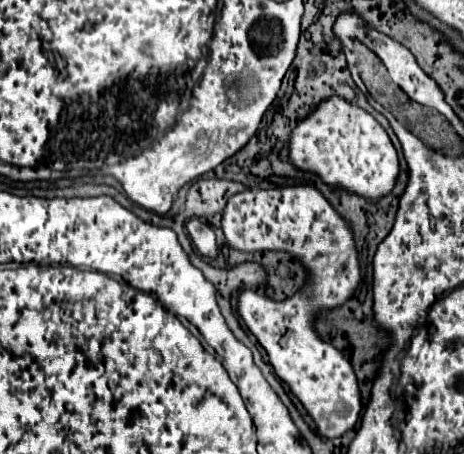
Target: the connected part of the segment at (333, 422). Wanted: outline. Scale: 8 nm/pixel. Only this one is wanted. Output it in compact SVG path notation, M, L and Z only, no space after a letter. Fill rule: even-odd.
M282 186L272 190L244 190L230 196L222 212L222 232L227 244L234 249L245 252L269 250L290 252L306 268L308 278L302 290L298 290L292 298L284 302L264 300L264 296L260 296L258 292L242 290L238 298L238 314L268 352L268 360L276 376L290 386L292 394L304 404L308 414L314 418L318 432L326 438L336 438L342 436L346 430L352 430L362 408L356 374L352 370L352 364L340 354L340 350L320 340L318 332L314 330L314 318L318 312L344 306L360 286L360 262L358 262L358 252L354 250L354 234L350 234L350 226L346 226L346 220L338 216L338 212L330 206L330 202L322 196L318 188Z

